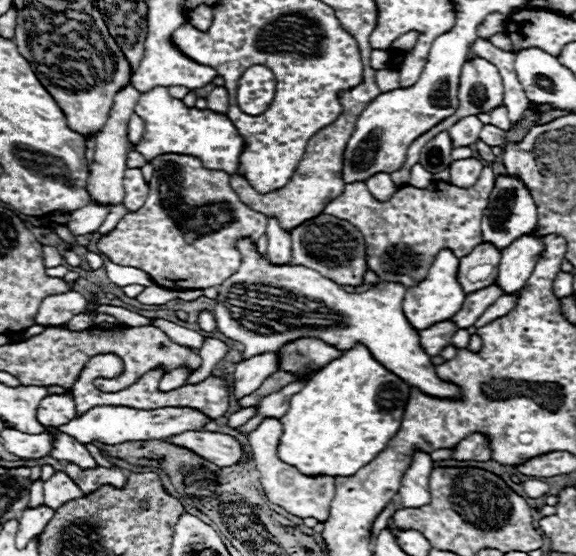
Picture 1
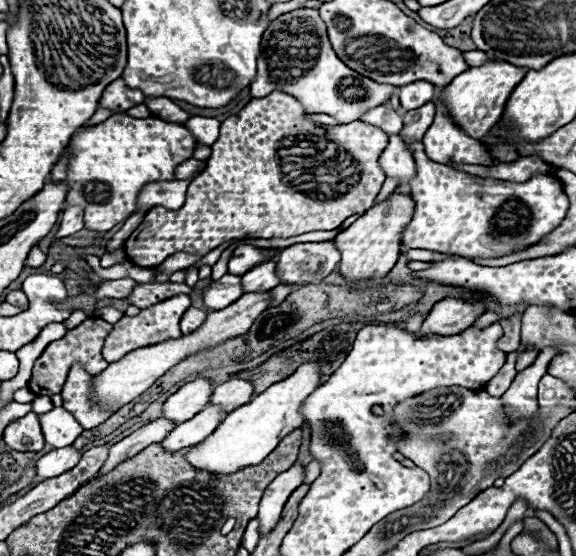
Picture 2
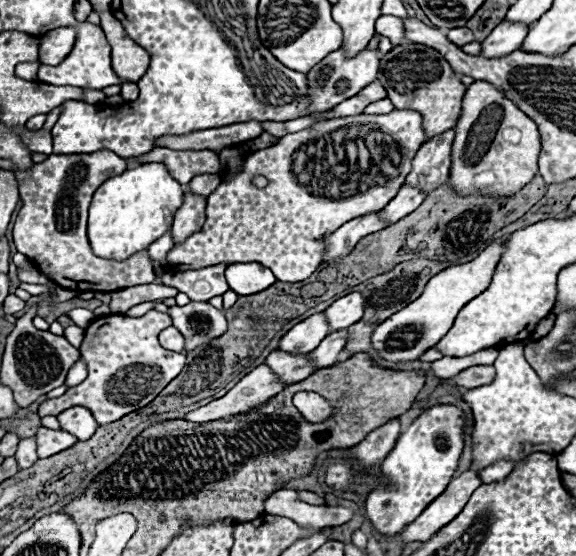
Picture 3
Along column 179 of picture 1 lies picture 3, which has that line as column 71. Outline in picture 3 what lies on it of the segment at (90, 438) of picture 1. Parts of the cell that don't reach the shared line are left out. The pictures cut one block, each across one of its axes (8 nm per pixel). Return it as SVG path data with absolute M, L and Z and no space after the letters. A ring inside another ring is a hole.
M74 406L74 408L60 412L58 420L60 420L62 430L72 432L78 440L88 440L98 428L92 412L88 408L82 408L82 406Z

